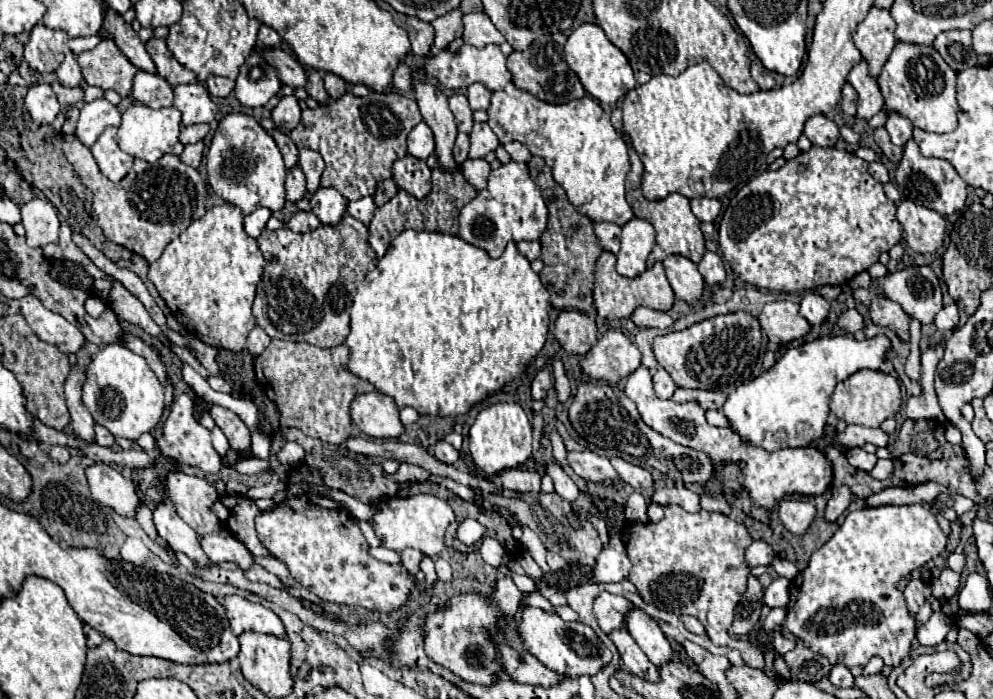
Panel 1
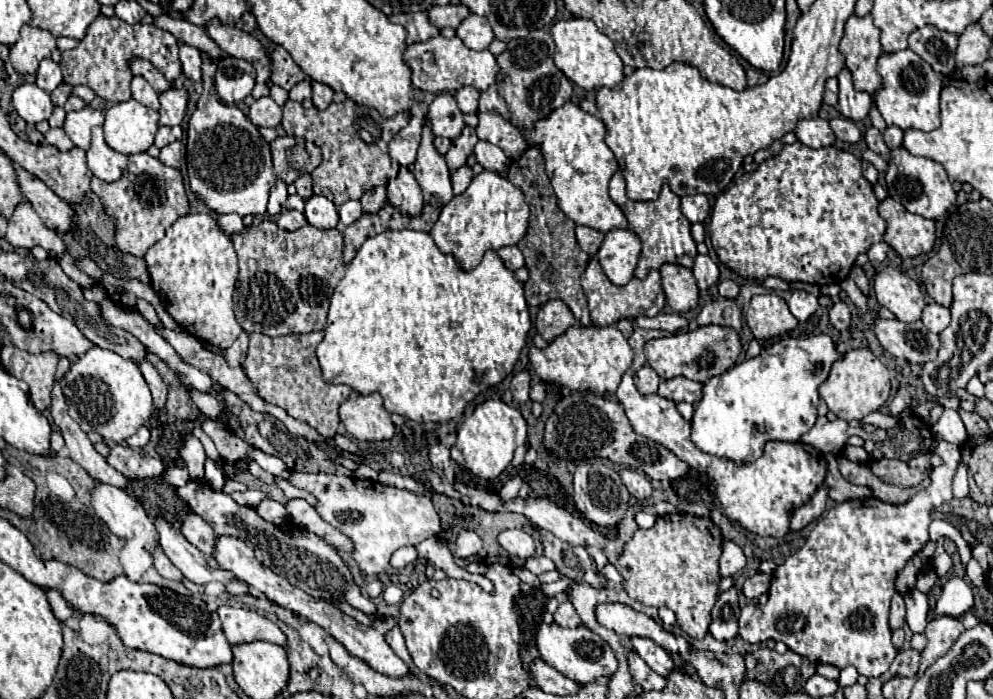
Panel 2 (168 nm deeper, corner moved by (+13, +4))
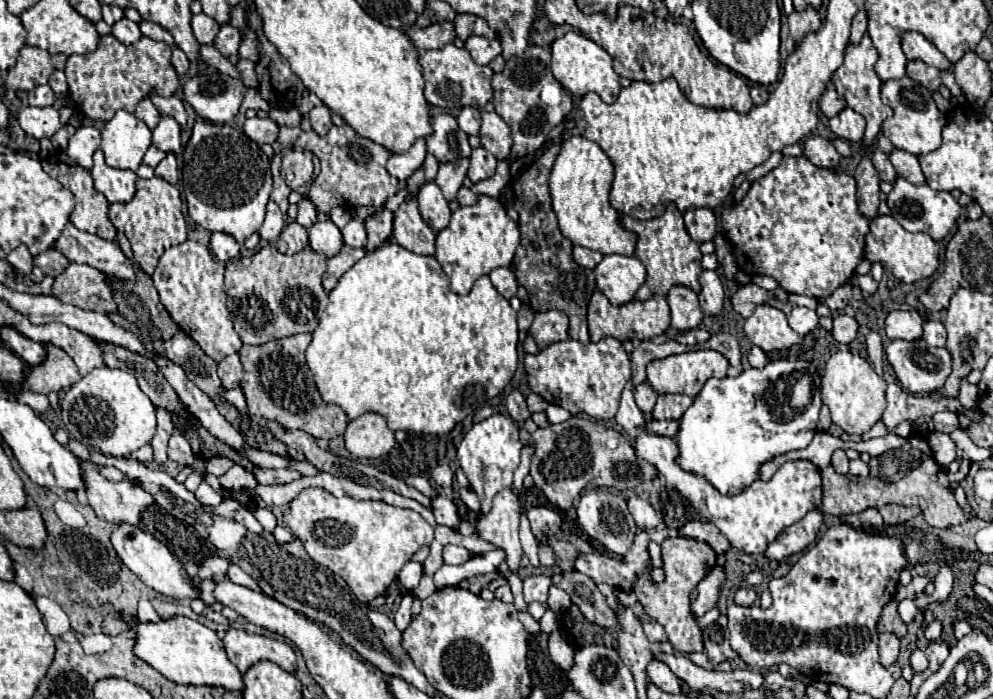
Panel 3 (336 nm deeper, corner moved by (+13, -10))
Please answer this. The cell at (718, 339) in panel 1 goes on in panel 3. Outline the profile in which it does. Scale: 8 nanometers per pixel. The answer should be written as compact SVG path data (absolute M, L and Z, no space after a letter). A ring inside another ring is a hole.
M689 350L683 354L673 354L673 356L649 362L647 364L647 382L659 394L679 392L679 394L687 394L693 398L695 394L699 394L699 390L703 388L703 382L707 382L707 378L713 378L713 376L725 378L727 368L729 368L729 360L717 350Z

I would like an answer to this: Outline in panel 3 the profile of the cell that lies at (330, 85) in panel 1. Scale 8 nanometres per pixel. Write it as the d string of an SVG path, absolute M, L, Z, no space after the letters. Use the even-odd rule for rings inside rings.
M323 104L323 106L317 106L309 112L309 120L311 120L311 126L313 130L319 134L319 136L325 136L327 130L331 128L331 110Z

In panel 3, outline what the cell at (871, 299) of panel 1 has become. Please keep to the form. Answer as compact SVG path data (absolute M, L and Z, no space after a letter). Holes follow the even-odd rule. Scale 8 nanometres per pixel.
M923 338L915 342L891 340L885 354L897 374L897 380L913 394L935 392L951 374L949 352L943 348L933 354Z

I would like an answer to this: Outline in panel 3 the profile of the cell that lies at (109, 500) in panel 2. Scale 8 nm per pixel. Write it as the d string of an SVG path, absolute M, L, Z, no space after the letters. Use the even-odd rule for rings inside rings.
M121 522L111 532L111 544L113 544L115 552L119 554L119 558L123 560L123 564L133 574L137 574L149 588L153 588L155 592L159 592L163 596L169 596L169 598L175 598L179 602L187 602L189 598L199 596L199 592L193 590L193 586L189 582L189 574L187 574L185 566L169 552L169 548L163 542L159 542L155 536L147 534L143 528Z

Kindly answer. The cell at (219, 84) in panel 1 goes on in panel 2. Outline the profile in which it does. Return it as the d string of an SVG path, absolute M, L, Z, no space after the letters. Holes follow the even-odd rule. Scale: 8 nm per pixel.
M179 44L179 60L183 66L183 74L191 80L201 80L201 56L195 46Z

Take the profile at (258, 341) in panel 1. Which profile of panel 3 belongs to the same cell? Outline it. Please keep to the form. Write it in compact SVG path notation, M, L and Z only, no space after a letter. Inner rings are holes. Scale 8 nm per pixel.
M231 354L225 360L219 362L219 378L223 388L237 388L241 384L243 378L243 366L241 366L241 358L239 354Z

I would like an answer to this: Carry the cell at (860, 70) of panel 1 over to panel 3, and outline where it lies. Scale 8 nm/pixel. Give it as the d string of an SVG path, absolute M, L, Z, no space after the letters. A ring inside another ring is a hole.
M843 108L835 118L829 120L829 126L835 132L835 136L847 142L857 142L857 140L863 140L865 118L851 108Z

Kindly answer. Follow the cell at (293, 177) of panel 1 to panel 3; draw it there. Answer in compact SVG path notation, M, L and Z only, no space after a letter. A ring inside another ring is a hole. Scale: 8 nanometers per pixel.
M271 200L271 202L267 204L265 222L263 222L263 226L259 228L261 240L267 240L267 242L277 240L277 236L279 236L281 230L283 230L283 226L285 226L285 216L283 216L283 212L279 210L279 206Z

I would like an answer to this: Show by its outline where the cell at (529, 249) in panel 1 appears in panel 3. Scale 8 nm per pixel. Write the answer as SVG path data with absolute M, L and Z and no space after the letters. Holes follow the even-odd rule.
M495 268L489 274L489 278L493 286L499 290L499 294L503 294L507 300L511 300L517 294L517 278L511 268Z

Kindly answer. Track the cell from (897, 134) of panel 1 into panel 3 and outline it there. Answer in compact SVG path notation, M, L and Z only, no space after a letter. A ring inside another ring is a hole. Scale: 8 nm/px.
M895 148L889 154L889 160L891 160L891 164L893 164L893 168L897 170L899 176L907 178L913 184L923 184L925 182L925 176L921 172L921 166L917 162L917 156L913 156L913 154L905 152L905 150L897 150Z

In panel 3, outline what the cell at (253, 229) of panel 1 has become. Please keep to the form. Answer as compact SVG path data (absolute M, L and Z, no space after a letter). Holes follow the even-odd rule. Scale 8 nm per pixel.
M215 232L211 236L211 252L215 254L217 260L227 262L231 258L235 258L241 250L241 244L235 242L235 238L231 238L231 234L225 232Z

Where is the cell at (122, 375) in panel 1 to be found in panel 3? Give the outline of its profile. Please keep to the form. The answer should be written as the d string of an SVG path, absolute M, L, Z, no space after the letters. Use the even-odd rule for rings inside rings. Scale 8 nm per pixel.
M95 368L87 376L83 376L77 384L73 384L65 398L61 400L61 420L71 434L71 438L83 442L91 450L101 450L105 456L117 456L117 458L127 458L131 452L141 448L143 444L151 442L155 434L155 406L151 404L149 396L143 394L139 388L135 376L131 376L125 370L117 368Z

